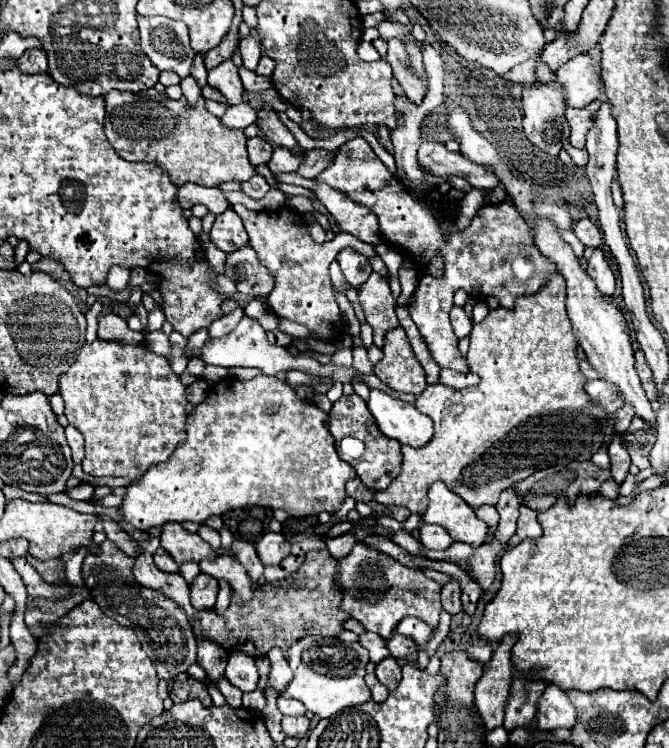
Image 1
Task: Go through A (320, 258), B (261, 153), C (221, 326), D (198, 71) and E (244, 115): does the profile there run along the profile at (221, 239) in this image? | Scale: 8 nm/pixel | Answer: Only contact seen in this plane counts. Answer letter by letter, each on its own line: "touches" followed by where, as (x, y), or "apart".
A: touches (242, 222)
B: apart
C: apart
D: apart
E: apart

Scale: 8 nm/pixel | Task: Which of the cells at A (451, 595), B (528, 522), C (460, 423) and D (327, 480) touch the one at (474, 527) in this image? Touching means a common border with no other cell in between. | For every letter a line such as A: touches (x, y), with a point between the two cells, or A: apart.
A: apart
B: apart
C: touches (450, 490)
D: apart

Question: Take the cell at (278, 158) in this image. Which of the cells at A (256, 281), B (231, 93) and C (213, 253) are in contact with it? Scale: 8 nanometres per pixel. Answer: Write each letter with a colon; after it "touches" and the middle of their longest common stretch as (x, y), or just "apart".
A: apart
B: apart
C: apart

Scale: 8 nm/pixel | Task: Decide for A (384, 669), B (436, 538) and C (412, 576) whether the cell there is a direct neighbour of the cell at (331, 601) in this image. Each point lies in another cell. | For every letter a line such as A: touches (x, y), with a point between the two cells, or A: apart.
A: apart
B: apart
C: touches (339, 591)

